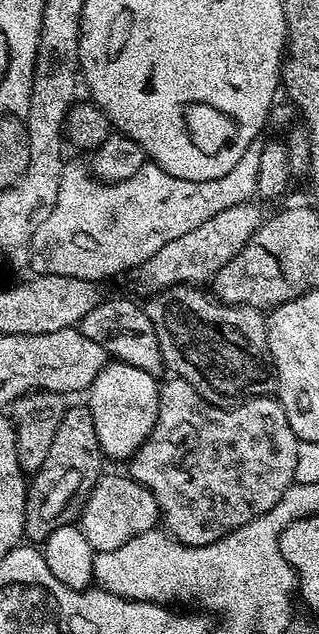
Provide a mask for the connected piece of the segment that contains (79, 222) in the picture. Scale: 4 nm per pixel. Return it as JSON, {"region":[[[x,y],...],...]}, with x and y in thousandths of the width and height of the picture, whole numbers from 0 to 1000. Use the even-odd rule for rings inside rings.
{"region":[[[793,229],[771,235],[771,241],[759,241],[759,254],[746,254],[746,260],[721,267],[721,273],[658,285],[583,285],[524,276],[486,260],[455,260],[433,267],[420,279],[379,289],[345,290],[313,287],[266,259],[260,263],[251,257],[216,256],[182,298],[182,317],[157,342],[144,342],[119,368],[107,368],[94,397],[97,426],[107,424],[113,434],[204,434],[292,443],[326,443],[335,434],[364,434],[373,427],[411,429],[445,420],[514,386],[580,372],[639,349],[658,349],[674,338],[749,320],[781,319],[803,308],[812,248],[815,232]]]}

